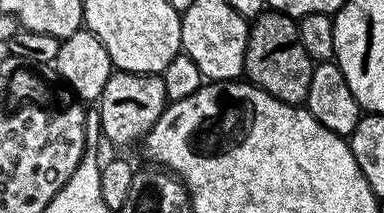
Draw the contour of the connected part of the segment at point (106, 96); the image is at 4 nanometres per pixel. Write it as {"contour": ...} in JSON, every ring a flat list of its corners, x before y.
{"contour":[[112,71,109,82,105,82,105,90,101,90,97,101,99,128,111,144,135,144,138,140,140,143,157,122,157,118,161,118,168,103,162,75]]}

